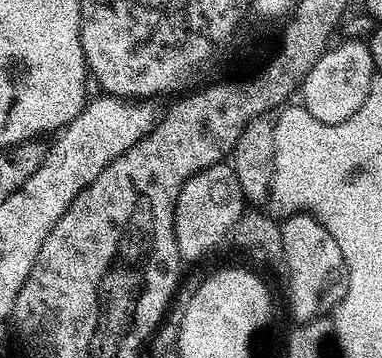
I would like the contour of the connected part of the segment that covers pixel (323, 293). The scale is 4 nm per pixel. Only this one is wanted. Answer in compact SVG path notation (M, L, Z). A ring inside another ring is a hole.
M309 213L285 216L280 226L284 237L282 263L286 267L286 283L290 286L291 313L298 321L329 316L346 294L346 266L340 245L336 245L332 233Z

